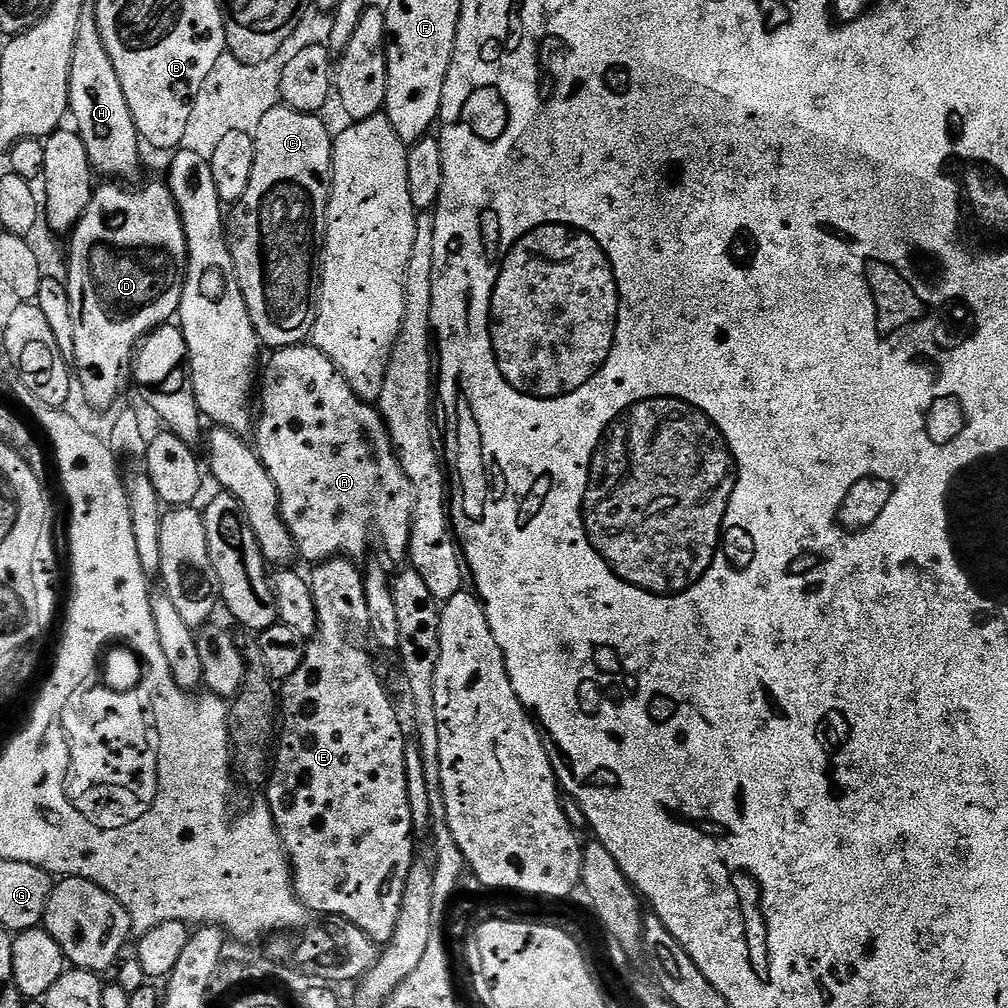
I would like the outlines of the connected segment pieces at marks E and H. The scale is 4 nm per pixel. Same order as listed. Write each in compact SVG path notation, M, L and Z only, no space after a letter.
M333 558L323 561L307 577L307 582L312 587L314 606L318 614L316 633L307 641L302 666L290 674L290 678L283 681L279 689L279 707L282 709L282 727L278 732L278 743L275 745L274 763L271 765L270 779L266 784L268 797L266 803L272 812L280 840L288 854L292 865L292 885L296 888L296 897L304 903L309 913L325 912L328 916L336 916L341 921L358 926L370 937L375 944L381 946L388 943L390 934L394 934L394 926L398 926L398 910L402 906L402 890L406 886L406 878L410 874L410 866L414 859L412 852L412 815L410 814L410 798L406 790L406 754L404 753L404 728L396 717L396 708L368 657L368 652L363 648L368 630L368 615L366 614L366 590L364 589L364 572L356 569L351 559Z
M88 3L82 6L82 19L78 22L78 38L74 38L74 58L70 66L70 86L68 87L68 106L70 109L71 119L76 119L74 123L75 131L80 133L82 142L86 146L86 154L92 163L93 173L104 175L104 178L124 178L120 176L132 176L140 168L140 148L142 149L142 141L138 130L134 126L134 118L130 114L130 106L126 102L126 94L122 94L122 82L118 82L118 74L114 70L114 62L110 62L110 54L106 50L106 42L102 42L102 34L98 30L98 18L96 17L95 3Z

